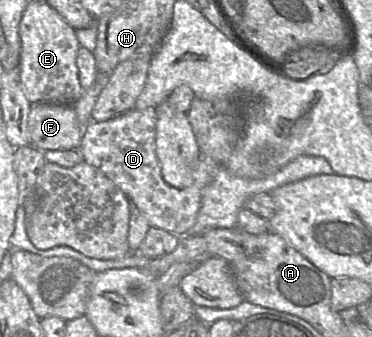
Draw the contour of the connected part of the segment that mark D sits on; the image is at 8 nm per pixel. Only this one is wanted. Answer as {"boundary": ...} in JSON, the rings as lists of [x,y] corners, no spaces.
{"boundary":[[[157,108],[132,109],[124,114],[102,122],[89,122],[79,153],[83,160],[99,169],[129,199],[148,220],[157,227],[184,236],[194,226],[200,208],[201,191],[214,178],[219,164],[201,153],[193,172],[193,183],[178,189],[167,184],[161,173],[156,155]]]}

